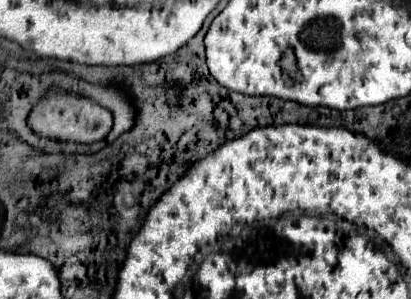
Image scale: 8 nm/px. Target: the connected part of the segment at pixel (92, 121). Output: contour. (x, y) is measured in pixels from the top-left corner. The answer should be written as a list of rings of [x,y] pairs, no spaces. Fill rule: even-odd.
[[[50,91],[44,101],[40,101],[34,111],[30,113],[28,119],[30,127],[44,137],[52,139],[62,139],[62,141],[80,141],[80,143],[92,143],[92,141],[102,141],[112,129],[112,113],[90,99],[68,95],[68,93],[58,93]]]

